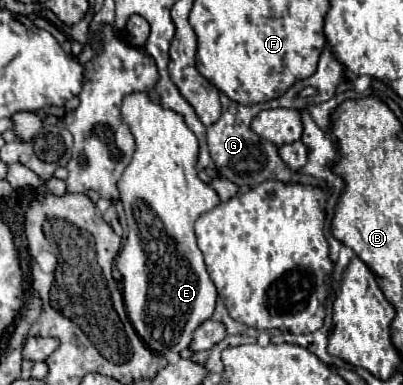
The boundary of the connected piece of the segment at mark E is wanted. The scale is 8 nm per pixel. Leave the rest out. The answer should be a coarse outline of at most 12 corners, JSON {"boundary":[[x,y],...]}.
{"boundary":[[145,93],[119,183],[115,259],[151,351],[179,353],[215,311],[193,225],[221,201],[197,137]]}

